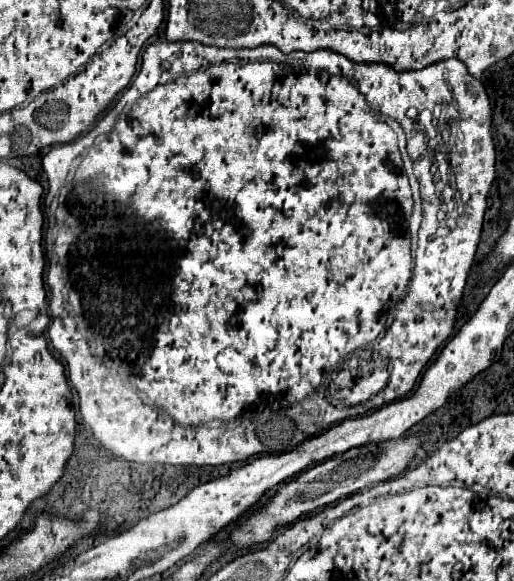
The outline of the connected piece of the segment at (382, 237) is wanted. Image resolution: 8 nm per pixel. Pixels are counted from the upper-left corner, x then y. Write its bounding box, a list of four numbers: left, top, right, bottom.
[43,41,495,465]

